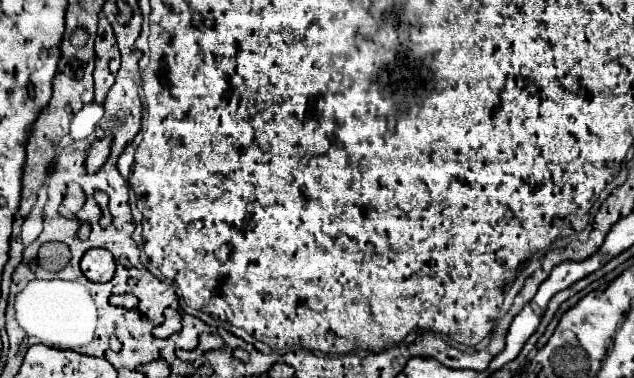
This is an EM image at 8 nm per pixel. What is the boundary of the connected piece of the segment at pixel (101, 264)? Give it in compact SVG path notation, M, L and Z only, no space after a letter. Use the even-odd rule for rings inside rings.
M91 248L81 260L81 270L91 282L109 282L115 276L115 260L109 250Z

